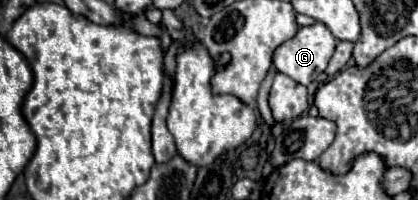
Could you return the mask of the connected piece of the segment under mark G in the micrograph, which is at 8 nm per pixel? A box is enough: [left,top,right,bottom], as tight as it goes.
[273,21,337,85]

